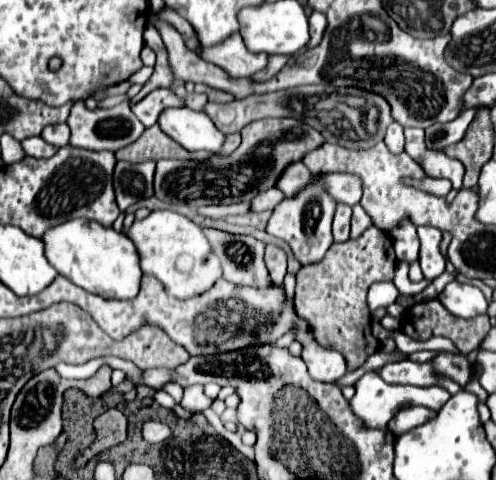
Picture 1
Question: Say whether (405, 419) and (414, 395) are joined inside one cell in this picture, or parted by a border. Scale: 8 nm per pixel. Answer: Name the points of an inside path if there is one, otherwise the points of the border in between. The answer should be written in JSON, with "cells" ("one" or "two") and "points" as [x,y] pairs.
{"cells":"two","points":[[409,405],[425,406],[436,412]]}

